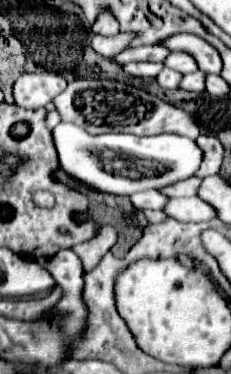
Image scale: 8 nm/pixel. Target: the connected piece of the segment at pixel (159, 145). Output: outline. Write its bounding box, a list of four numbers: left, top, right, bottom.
[52,122,202,196]

